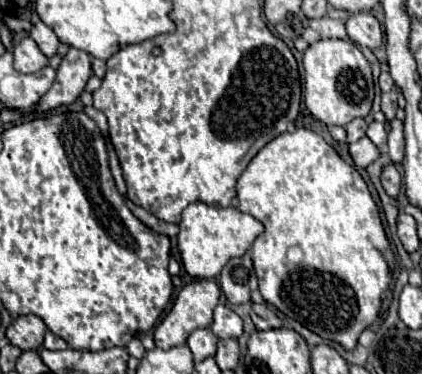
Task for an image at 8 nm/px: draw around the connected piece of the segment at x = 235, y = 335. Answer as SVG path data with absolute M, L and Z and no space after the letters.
M217 305L215 309L215 319L211 325L211 331L219 339L239 339L243 335L243 321L237 313L233 313L225 305Z

